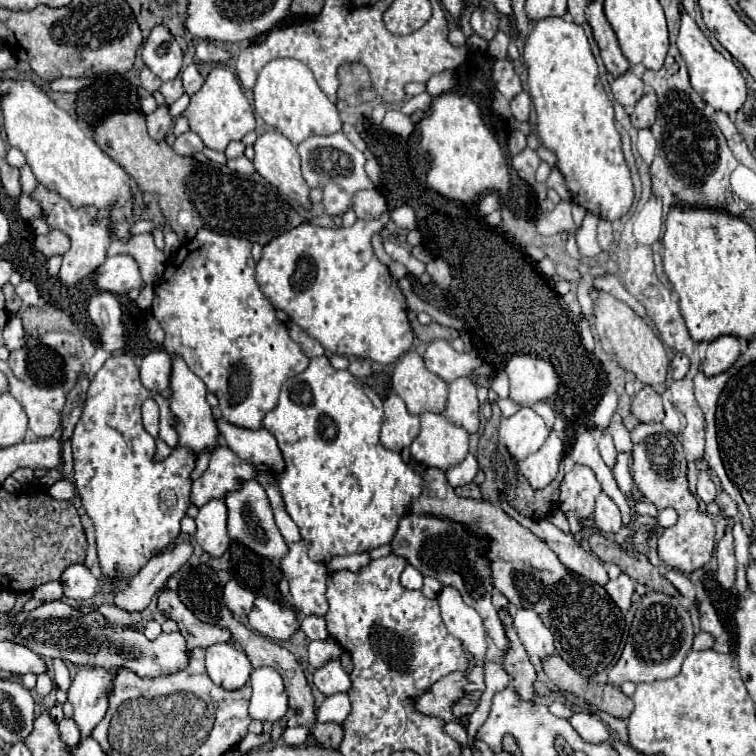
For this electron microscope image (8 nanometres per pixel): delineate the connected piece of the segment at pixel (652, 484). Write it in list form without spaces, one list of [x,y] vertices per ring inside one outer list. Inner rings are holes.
[[[637,424],[631,432],[633,440],[633,480],[639,492],[655,504],[657,510],[673,508],[679,514],[675,526],[665,528],[657,536],[657,554],[673,570],[683,574],[695,572],[705,566],[715,552],[715,524],[707,512],[699,510],[699,500],[689,492],[687,460],[679,438],[665,430],[663,424]]]

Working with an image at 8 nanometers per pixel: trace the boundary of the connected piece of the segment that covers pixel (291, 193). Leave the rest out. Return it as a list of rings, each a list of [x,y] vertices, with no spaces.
[[[267,130],[257,136],[255,144],[255,170],[273,186],[277,186],[285,196],[301,202],[309,208],[309,186],[305,184],[299,168],[299,154],[291,140],[287,140],[277,130]]]

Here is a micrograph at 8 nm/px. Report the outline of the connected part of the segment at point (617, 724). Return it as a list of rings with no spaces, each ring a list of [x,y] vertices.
[[[605,714],[603,720],[611,726],[611,730],[617,734],[617,738],[619,738],[623,744],[629,744],[629,740],[627,740],[627,724],[625,724],[625,720],[613,718],[613,716],[609,716],[609,714]]]

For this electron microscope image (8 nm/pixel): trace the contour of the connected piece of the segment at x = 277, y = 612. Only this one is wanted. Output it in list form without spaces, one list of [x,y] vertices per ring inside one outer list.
[[[265,596],[255,598],[247,620],[253,630],[271,640],[289,640],[291,634],[299,628],[299,620],[289,608],[283,608],[277,602],[267,600]]]

